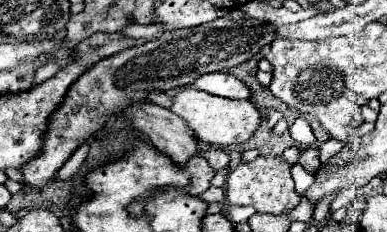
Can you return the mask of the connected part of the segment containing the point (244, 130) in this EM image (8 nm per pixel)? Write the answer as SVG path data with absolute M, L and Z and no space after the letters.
M183 89L173 97L171 111L187 121L187 125L195 131L195 137L205 143L215 145L239 145L253 137L257 127L261 125L261 113L249 99L237 101L227 97L217 97L211 93L203 93L197 89Z

